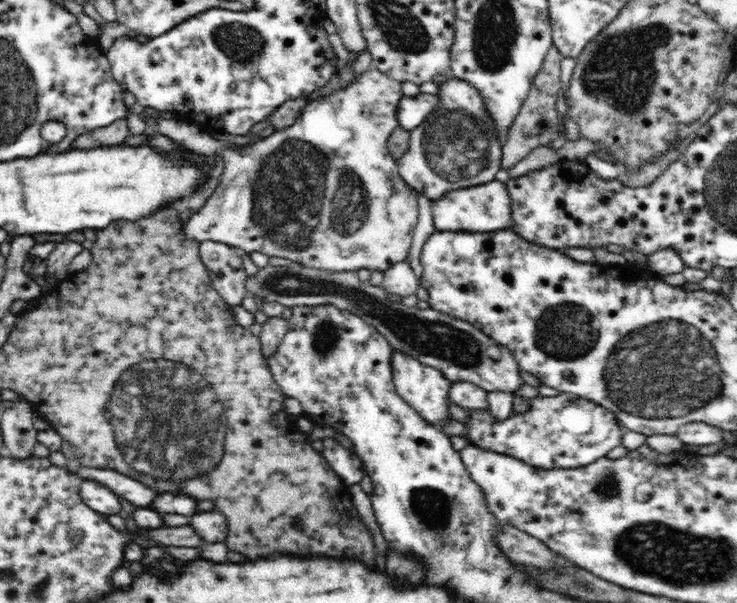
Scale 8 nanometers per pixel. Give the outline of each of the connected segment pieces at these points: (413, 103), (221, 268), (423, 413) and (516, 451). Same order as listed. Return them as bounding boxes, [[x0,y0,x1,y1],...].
[[396,93,438,131],[199,240,246,307],[392,350,451,428],[466,393,624,470]]

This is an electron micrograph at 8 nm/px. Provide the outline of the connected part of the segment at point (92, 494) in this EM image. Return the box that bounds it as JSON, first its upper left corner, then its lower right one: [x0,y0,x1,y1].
[80,480,122,516]

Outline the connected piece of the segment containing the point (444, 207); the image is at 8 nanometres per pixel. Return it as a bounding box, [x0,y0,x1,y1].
[432,179,514,232]

